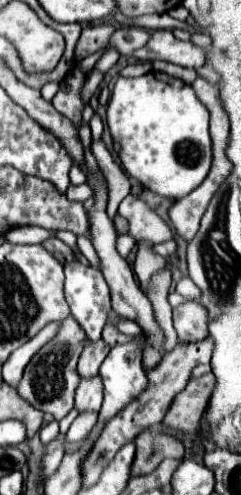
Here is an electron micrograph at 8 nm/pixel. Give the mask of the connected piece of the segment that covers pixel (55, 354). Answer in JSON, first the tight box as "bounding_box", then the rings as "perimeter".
{"bounding_box":[17,316,87,420],"perimeter":[[[73,316],[61,320],[61,322],[59,322],[59,332],[57,332],[57,336],[55,336],[53,340],[49,340],[49,342],[31,358],[31,362],[25,366],[23,378],[21,378],[19,384],[17,384],[17,392],[21,394],[21,398],[23,398],[23,394],[25,394],[25,400],[27,400],[29,404],[39,406],[39,410],[43,410],[43,412],[53,414],[55,420],[61,420],[61,418],[73,408],[75,388],[77,388],[77,384],[79,384],[79,380],[81,380],[79,374],[77,374],[77,360],[79,360],[79,356],[81,356],[81,352],[83,352],[83,342],[85,342],[85,338],[87,338],[87,336],[85,336],[83,328],[79,326],[79,322],[77,322]]]}

